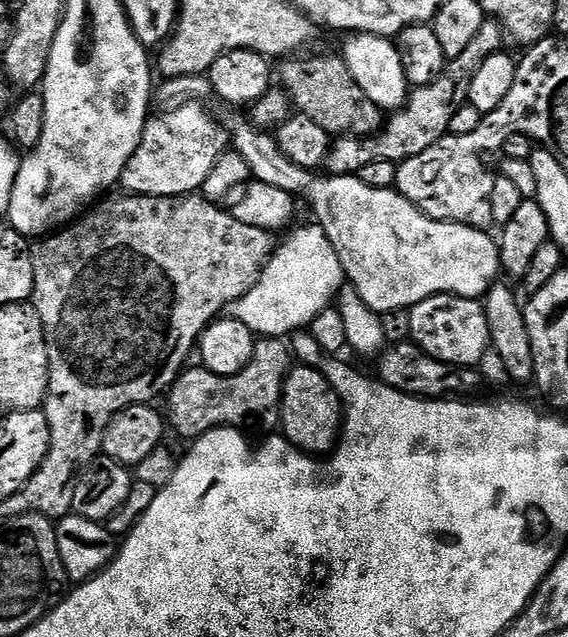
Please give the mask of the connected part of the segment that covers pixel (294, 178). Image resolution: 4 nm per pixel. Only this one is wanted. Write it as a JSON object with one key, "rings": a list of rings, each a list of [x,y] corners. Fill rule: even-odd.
{"rings":[[[247,126],[233,129],[231,146],[248,166],[249,176],[257,183],[274,185],[274,189],[287,191],[293,197],[308,195],[308,203],[316,214],[315,222],[334,247],[345,280],[356,290],[358,297],[366,301],[371,311],[383,313],[411,309],[435,295],[480,299],[487,295],[489,287],[501,274],[500,248],[497,240],[487,235],[487,230],[431,219],[395,189],[370,189],[370,185],[360,180],[359,174],[329,174],[328,179],[312,179],[316,178],[313,172],[294,165],[280,152],[275,134],[261,133],[253,126]]]}

